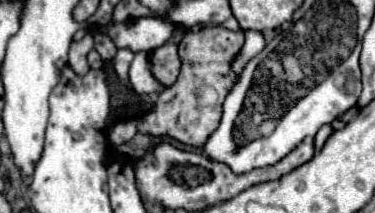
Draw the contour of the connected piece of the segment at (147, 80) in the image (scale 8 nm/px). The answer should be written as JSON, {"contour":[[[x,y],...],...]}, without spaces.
{"contour":[[[137,52],[133,62],[131,62],[131,68],[129,68],[129,80],[133,84],[133,90],[137,94],[151,94],[151,92],[161,92],[165,86],[159,84],[151,70],[149,70],[149,60],[147,60],[147,54],[145,52]]]}

